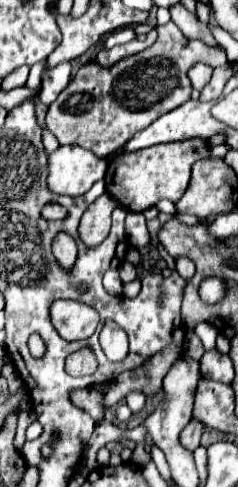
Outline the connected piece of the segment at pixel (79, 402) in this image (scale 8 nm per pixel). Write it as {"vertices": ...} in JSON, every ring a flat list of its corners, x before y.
{"vertices":[[93,388,71,390,71,392,69,392,69,400,71,400,75,406,83,408,85,412,89,412,95,422,101,422,101,420,103,420,105,406,101,404,101,402,103,402,103,394,101,394,101,392,95,392]]}

